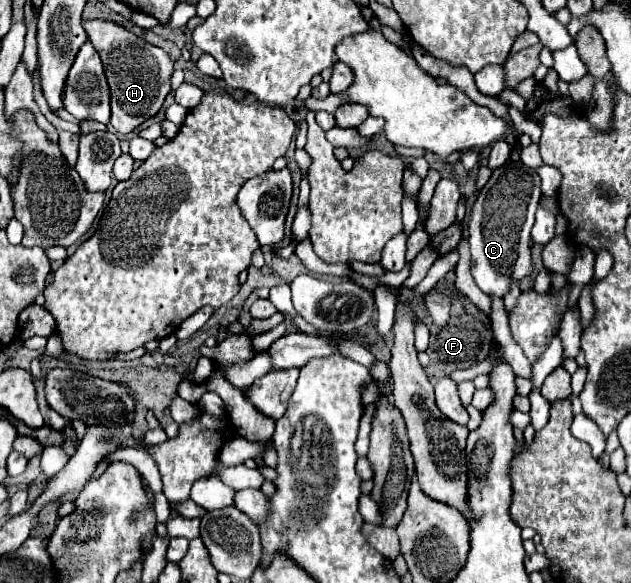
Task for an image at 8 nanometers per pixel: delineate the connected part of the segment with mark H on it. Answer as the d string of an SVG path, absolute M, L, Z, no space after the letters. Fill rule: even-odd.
M90 20L82 24L88 40L96 48L96 52L102 58L108 86L110 86L110 124L120 134L130 134L134 128L138 128L142 122L158 114L162 108L164 98L172 90L170 78L174 74L174 62L170 56L152 44L148 44L144 38L128 32L120 24L108 22L108 20Z

